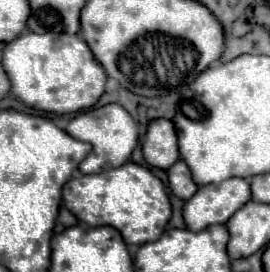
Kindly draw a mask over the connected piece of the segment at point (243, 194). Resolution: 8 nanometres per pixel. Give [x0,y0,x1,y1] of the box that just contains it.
[184,177,250,231]

